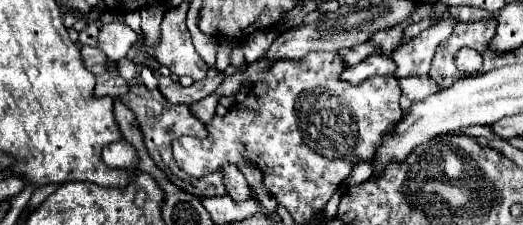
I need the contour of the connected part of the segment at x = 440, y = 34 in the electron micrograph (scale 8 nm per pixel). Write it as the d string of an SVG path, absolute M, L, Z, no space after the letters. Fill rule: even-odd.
M442 18L434 26L430 26L428 30L424 30L420 36L416 36L412 42L402 44L392 54L392 60L398 66L396 78L428 74L430 62L434 58L436 48L440 46L440 42L444 42L444 40L450 38L450 34L452 34L452 30L454 30L456 24L458 24L456 18Z

